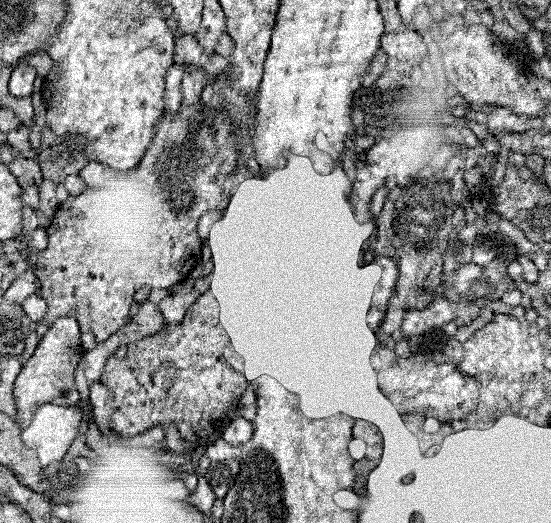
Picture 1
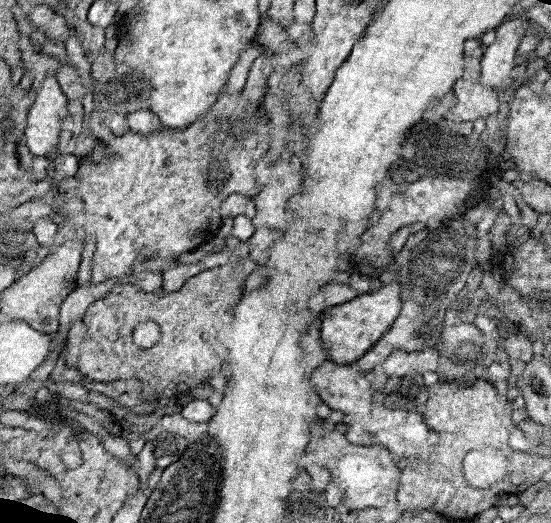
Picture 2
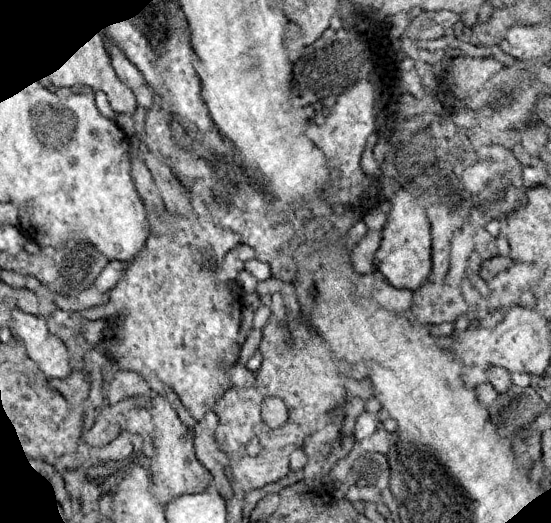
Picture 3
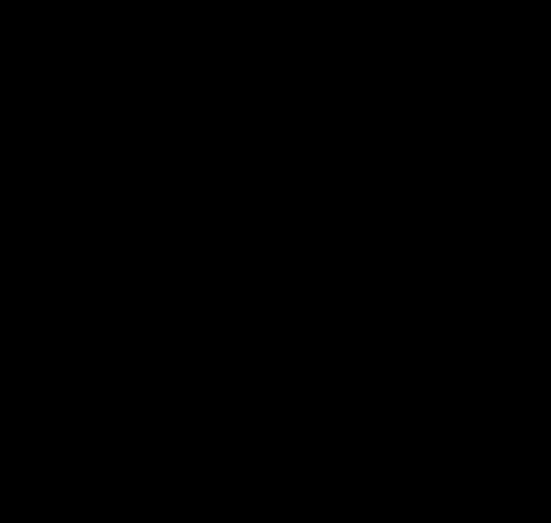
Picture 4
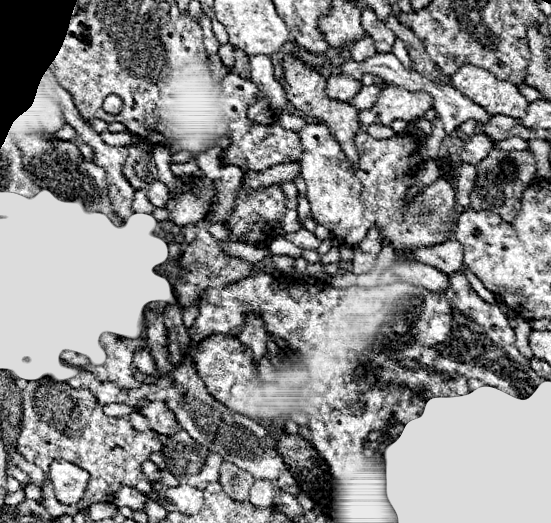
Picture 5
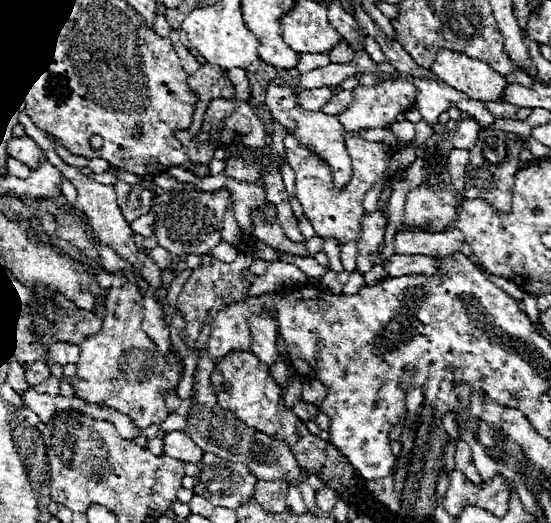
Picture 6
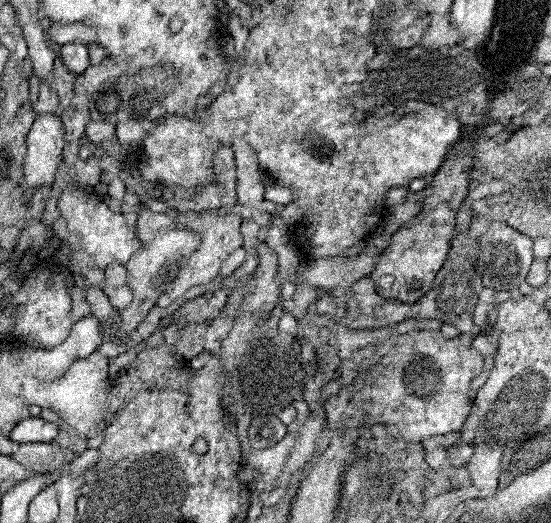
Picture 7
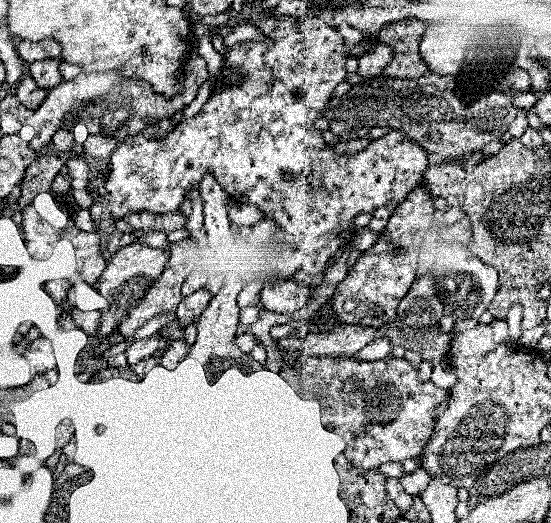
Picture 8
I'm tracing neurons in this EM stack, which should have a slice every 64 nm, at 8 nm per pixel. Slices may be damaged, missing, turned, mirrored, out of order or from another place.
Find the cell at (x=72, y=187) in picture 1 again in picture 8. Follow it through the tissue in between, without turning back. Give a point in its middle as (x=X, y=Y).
(x=62, y=139)

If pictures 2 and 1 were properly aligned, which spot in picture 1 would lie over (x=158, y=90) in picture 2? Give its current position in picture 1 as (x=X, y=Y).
(x=100, y=140)

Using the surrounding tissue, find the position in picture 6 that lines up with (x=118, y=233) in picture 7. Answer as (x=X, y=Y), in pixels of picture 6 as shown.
(x=367, y=120)

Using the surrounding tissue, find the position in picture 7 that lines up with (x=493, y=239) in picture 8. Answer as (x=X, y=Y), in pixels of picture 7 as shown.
(x=528, y=209)

